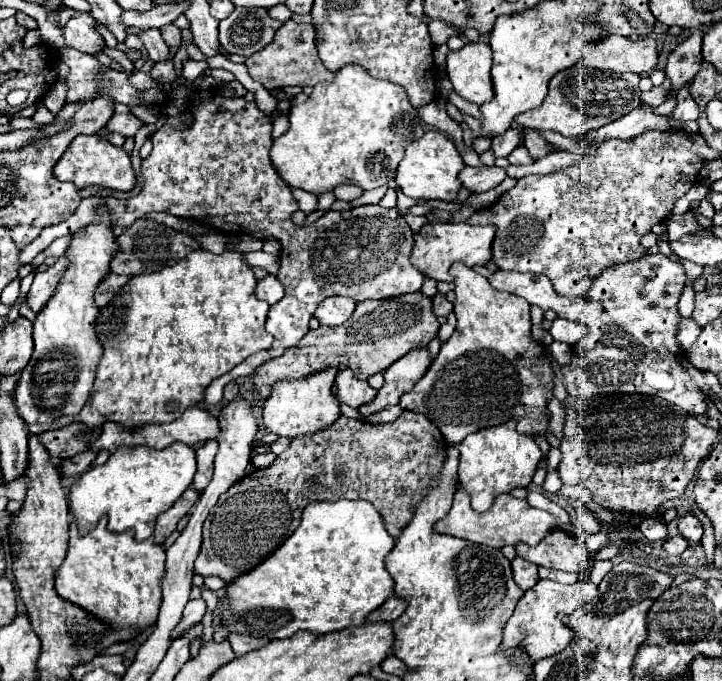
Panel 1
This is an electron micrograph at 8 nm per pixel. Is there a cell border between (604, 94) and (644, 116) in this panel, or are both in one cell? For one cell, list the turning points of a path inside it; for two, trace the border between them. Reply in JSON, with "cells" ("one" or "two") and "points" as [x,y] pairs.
{"cells":"two","points":[[577,138],[580,135],[585,135],[590,131],[602,128],[612,121],[617,121],[620,117],[626,116],[632,109],[639,107],[641,104]]}

